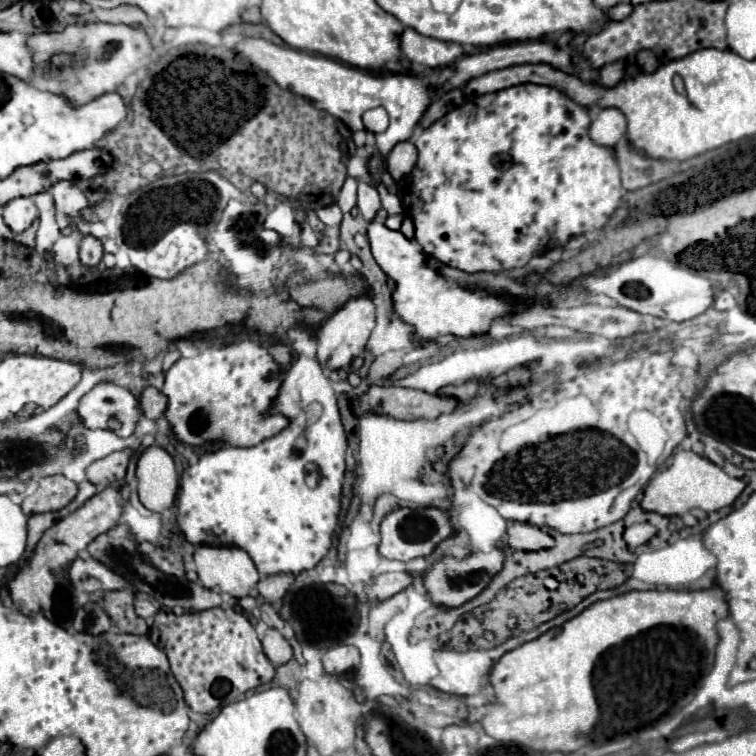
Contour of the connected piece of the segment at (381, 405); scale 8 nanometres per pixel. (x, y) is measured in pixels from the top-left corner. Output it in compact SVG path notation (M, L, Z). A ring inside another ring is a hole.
M372 386L360 398L360 402L354 404L354 412L362 414L370 408L380 414L398 418L398 420L418 420L418 418L434 420L440 414L448 414L448 412L456 410L458 402L454 398L428 394L422 390L394 388L394 386Z

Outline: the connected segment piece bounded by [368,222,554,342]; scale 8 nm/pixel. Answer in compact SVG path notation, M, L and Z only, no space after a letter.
M372 222L368 226L368 238L374 260L384 270L384 274L396 284L392 292L394 312L414 328L414 336L418 340L428 342L448 334L456 338L482 336L490 330L494 320L510 316L514 310L528 308L536 302L544 302L548 306L554 304L548 296L518 294L514 300L510 300L504 294L498 294L490 288L476 288L452 282L430 264L428 256L416 240L408 240L400 230L390 230L382 222Z

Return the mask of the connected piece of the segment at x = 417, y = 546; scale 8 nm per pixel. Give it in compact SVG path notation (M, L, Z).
M426 506L426 508L398 508L392 510L390 514L384 516L380 524L380 554L388 560L400 560L400 562L410 562L420 556L430 556L436 546L450 538L454 534L450 514L436 508L436 506Z

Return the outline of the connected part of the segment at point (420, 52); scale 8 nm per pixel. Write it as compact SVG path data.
M404 28L400 36L400 52L410 60L430 68L448 66L458 56L462 56L462 46L454 42L442 42L436 38L428 38L418 34L412 28Z

